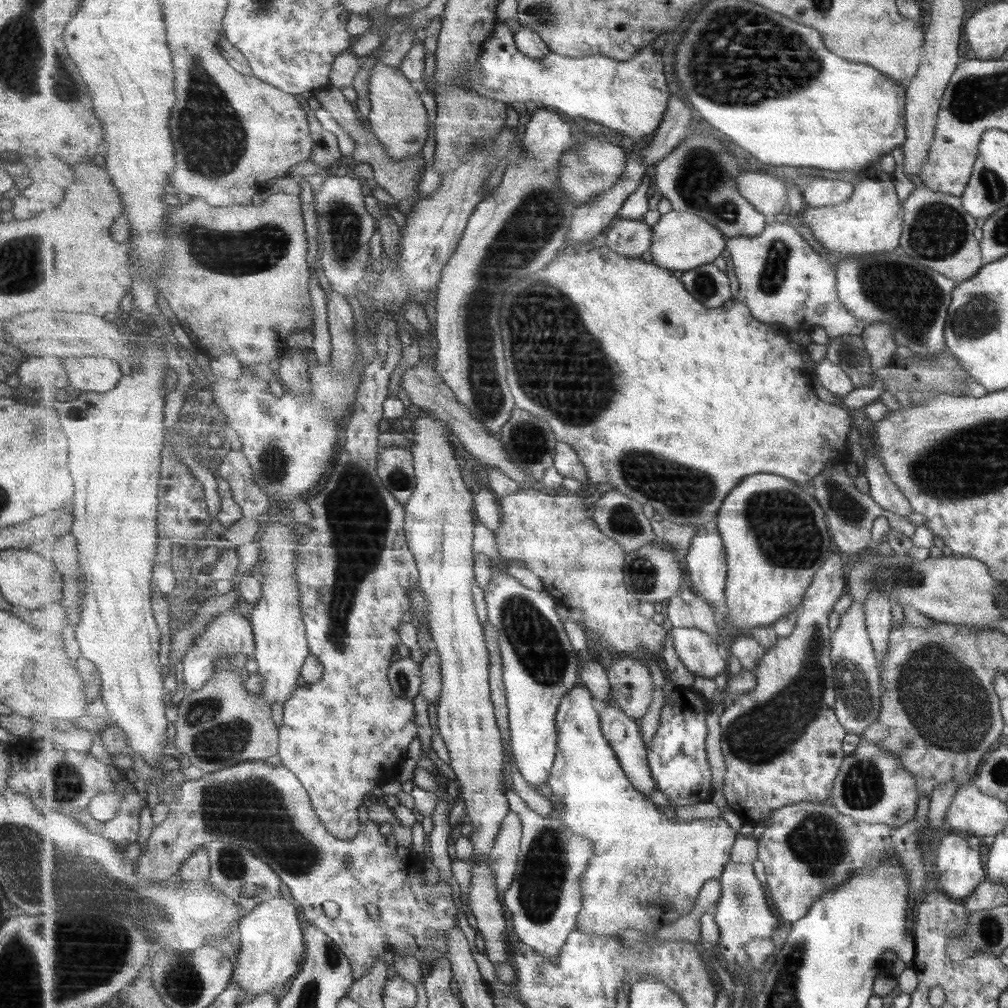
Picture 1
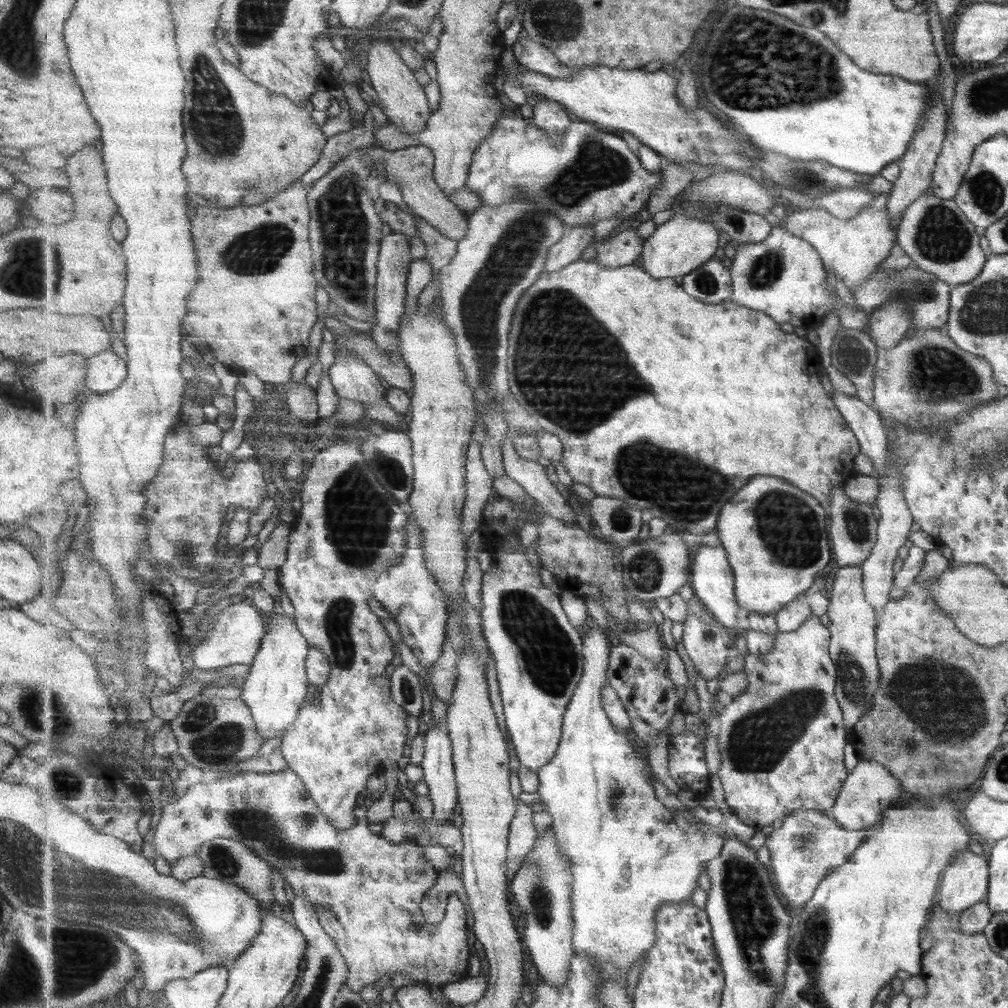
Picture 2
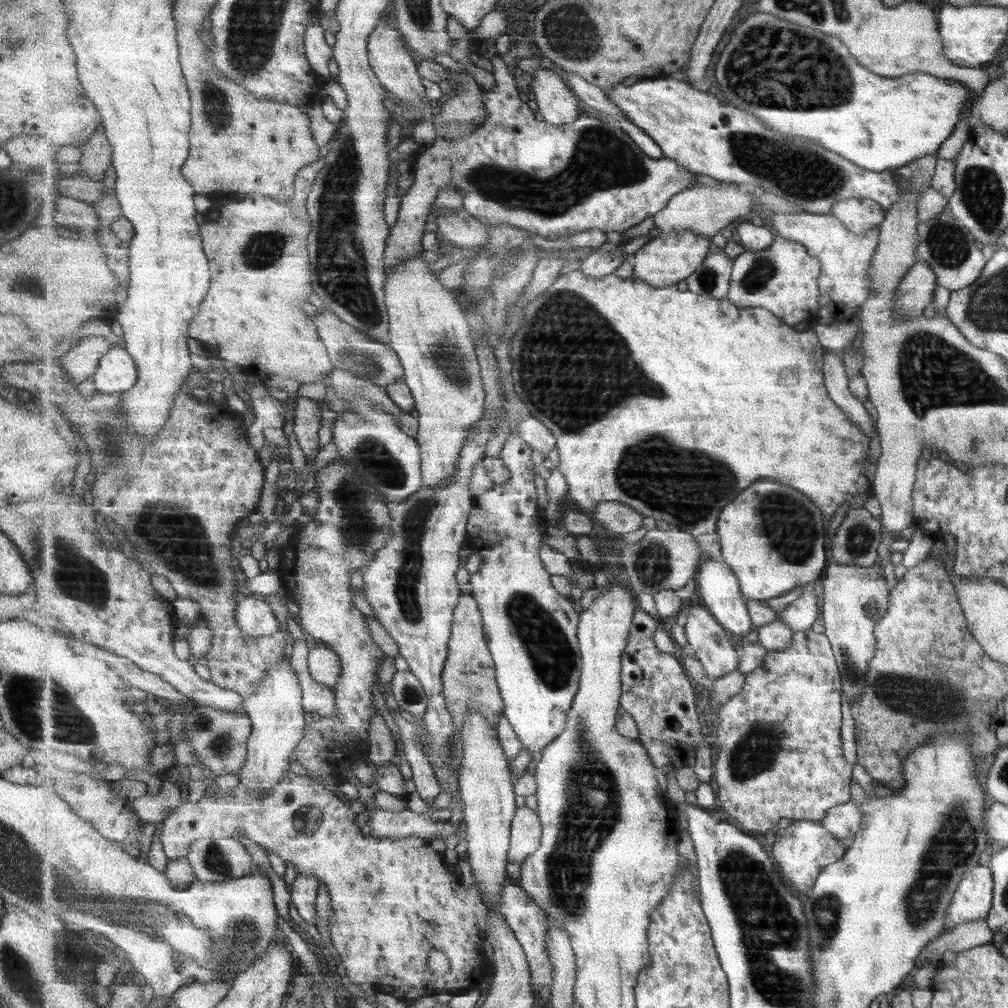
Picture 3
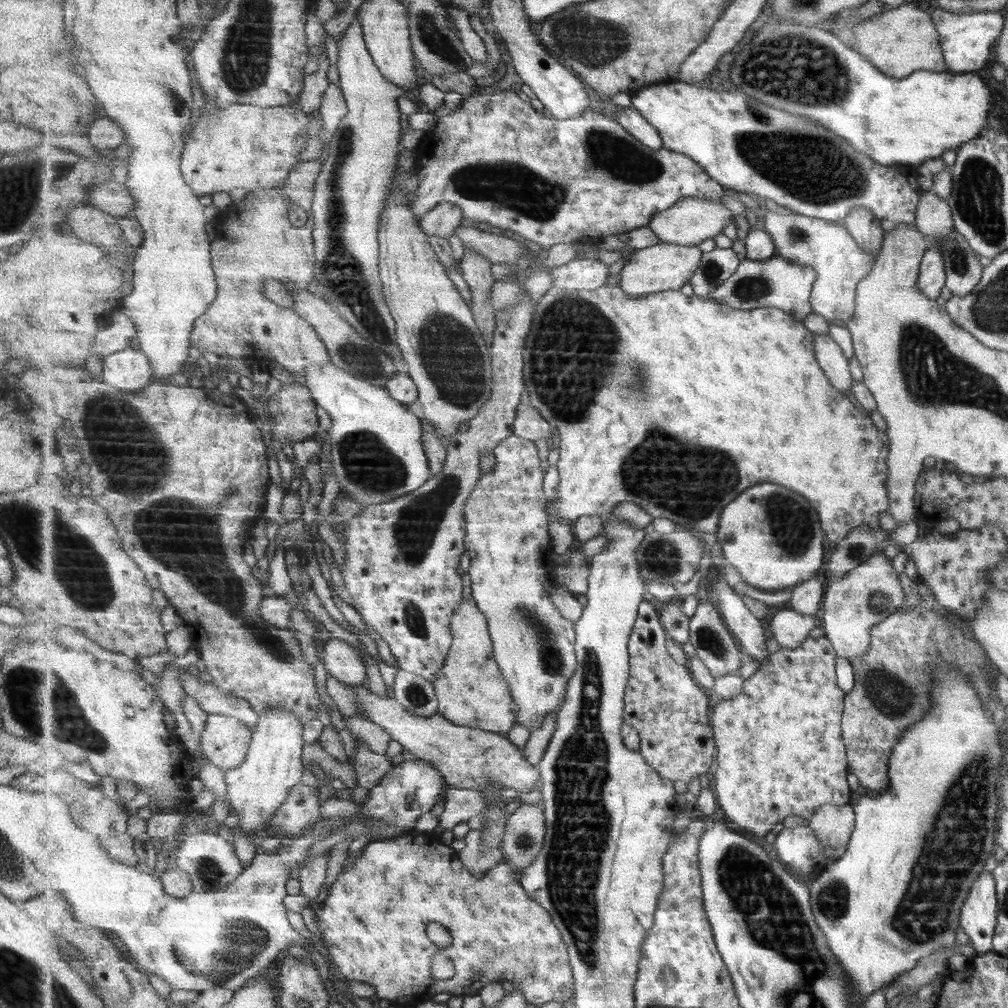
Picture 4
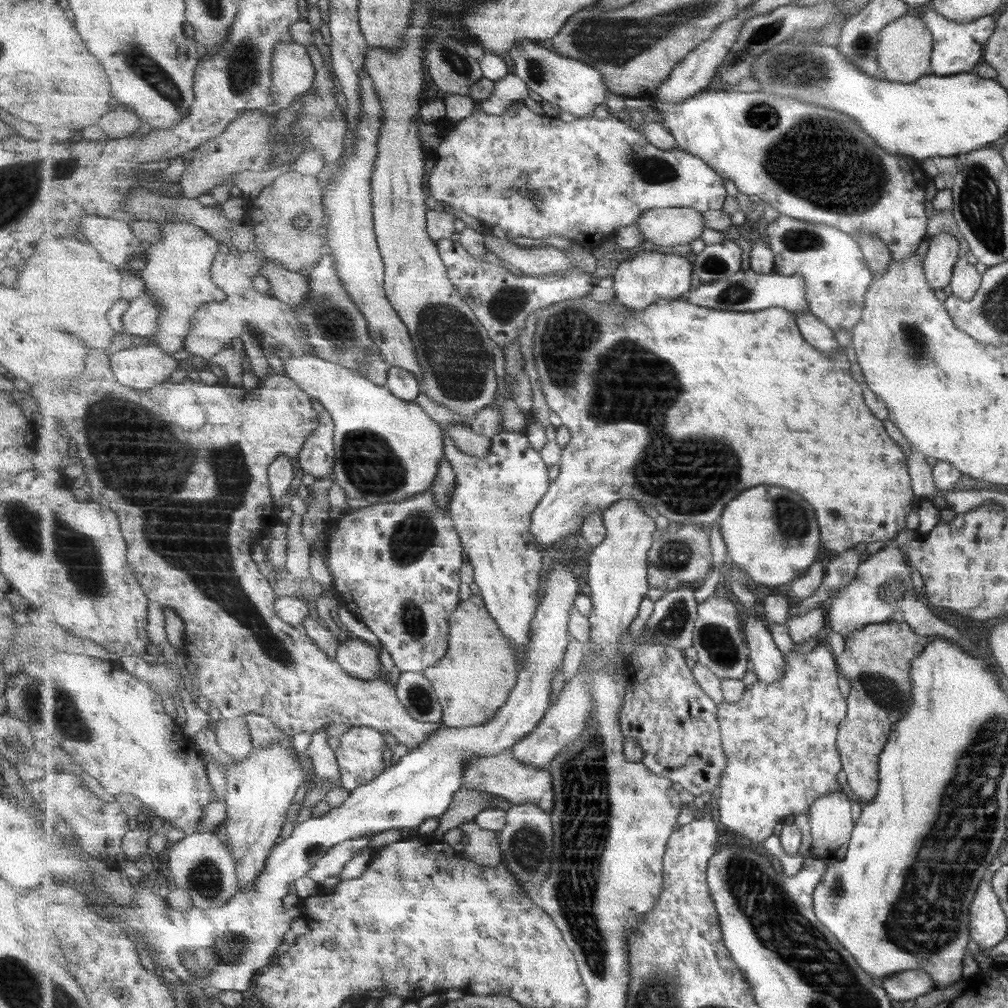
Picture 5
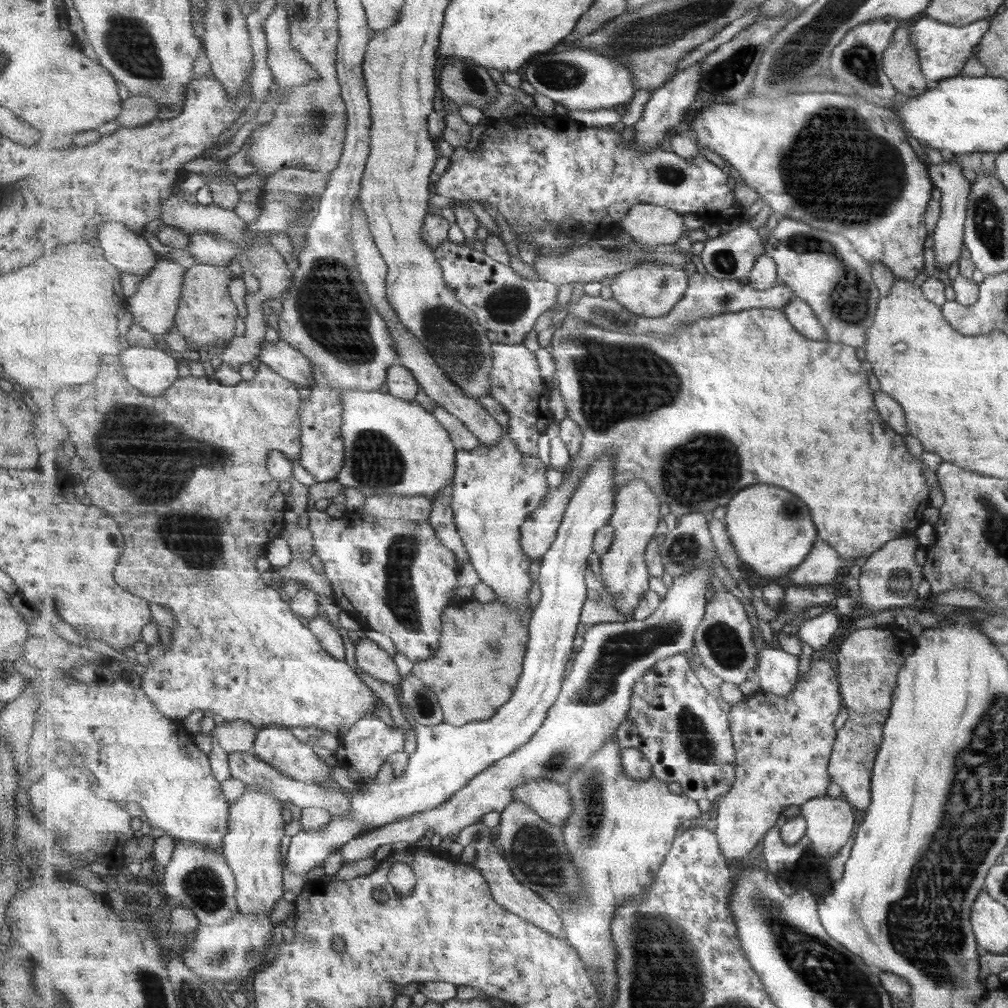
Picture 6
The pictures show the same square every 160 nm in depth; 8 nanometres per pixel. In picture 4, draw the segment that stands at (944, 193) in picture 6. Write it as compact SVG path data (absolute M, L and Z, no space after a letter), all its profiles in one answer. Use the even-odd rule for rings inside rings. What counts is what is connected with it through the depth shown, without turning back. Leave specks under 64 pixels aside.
M933 240L928 242L926 251L920 258L918 266L917 288L931 300L940 296L943 288L945 271L941 258L939 245Z

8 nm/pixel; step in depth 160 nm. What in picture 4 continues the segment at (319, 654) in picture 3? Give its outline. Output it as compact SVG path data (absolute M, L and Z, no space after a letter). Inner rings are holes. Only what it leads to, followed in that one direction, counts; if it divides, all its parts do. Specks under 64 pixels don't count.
M326 637L321 657L325 670L339 682L351 687L367 683L366 664L363 664L362 657L349 642Z

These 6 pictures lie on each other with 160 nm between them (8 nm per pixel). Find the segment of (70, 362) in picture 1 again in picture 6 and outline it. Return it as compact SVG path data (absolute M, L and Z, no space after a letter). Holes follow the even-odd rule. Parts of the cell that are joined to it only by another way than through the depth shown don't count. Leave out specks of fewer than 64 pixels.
M132 346L119 354L129 382L147 396L161 396L179 380L180 363L165 349Z

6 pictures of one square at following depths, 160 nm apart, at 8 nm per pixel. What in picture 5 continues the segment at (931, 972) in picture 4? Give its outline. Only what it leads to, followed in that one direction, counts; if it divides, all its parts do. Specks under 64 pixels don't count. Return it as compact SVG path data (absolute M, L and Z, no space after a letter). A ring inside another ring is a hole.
M906 970L878 981L893 1000L913 1000L933 989L929 975L923 970Z

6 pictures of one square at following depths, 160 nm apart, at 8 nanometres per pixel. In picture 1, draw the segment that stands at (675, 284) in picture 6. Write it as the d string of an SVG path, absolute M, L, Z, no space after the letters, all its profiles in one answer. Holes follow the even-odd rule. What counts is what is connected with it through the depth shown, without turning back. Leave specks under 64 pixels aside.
M675 209L660 215L660 219L653 227L653 234L653 244L650 248L652 262L671 271L680 270L684 273L715 262L715 258L721 256L723 250L728 248L728 238L724 232L704 217Z

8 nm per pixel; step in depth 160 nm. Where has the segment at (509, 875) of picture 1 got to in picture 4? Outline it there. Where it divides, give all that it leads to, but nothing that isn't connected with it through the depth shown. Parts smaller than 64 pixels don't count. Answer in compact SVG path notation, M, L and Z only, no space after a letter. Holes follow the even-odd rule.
M522 804L506 822L502 851L506 862L522 872L532 866L548 832L543 806Z

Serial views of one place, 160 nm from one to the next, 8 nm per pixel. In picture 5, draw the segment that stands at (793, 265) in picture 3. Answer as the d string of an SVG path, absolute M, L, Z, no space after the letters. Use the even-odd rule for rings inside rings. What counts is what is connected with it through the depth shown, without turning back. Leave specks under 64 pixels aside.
M752 268L748 271L739 271L731 278L703 283L692 291L689 291L684 298L705 308L716 308L717 310L735 312L757 312L771 307L781 307L796 314L803 311L810 311L808 303L807 281L802 274L783 276L773 271L769 274L757 274Z

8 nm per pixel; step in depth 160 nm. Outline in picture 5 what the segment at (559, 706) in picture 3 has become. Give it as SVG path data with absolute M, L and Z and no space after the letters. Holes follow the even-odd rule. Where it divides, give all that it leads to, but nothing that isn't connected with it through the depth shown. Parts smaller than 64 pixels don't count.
M501 432L492 439L487 458L465 454L449 435L445 435L444 440L445 457L451 461L456 473L457 490L450 515L473 566L484 603L503 634L513 641L521 670L532 639L532 620L541 602L541 575L548 564L546 548L538 543L530 528L533 511L553 482L549 476L550 468L541 452L531 448L523 433Z

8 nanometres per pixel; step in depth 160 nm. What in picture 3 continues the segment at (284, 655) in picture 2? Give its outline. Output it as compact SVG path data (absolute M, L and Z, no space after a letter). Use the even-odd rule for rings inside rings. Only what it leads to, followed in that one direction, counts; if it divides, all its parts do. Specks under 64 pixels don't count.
M290 651L278 666L274 666L268 672L268 676L260 682L260 687L256 690L256 693L244 697L244 710L252 721L252 735L248 740L247 762L237 775L239 783L250 788L254 794L266 794L266 790L271 790L276 784L279 784L288 772L289 762L294 759L294 752L300 746L306 731L305 720L307 720L307 717L305 717L303 697L303 689L294 669Z

